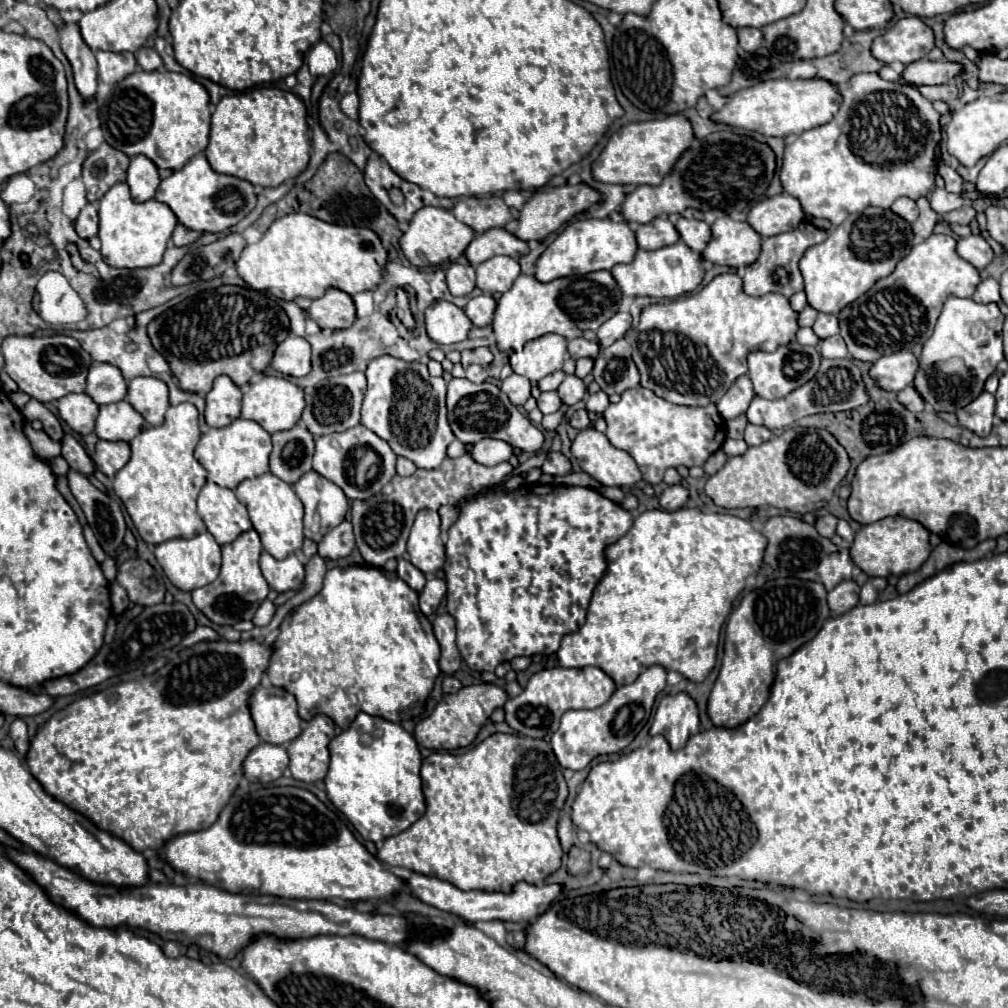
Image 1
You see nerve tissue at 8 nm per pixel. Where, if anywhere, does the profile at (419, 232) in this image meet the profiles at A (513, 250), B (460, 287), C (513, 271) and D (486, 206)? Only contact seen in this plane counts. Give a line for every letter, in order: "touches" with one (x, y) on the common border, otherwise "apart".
A: touches (467, 246)
B: touches (453, 261)
C: apart
D: touches (462, 222)

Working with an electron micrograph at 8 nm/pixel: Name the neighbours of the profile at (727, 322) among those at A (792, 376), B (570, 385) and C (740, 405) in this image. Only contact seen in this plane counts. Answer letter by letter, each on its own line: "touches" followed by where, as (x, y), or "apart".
A: touches (764, 350)
B: apart
C: touches (730, 386)

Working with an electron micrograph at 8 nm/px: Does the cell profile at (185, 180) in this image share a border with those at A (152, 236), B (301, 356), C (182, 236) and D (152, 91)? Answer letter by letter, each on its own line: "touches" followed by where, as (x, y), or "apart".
A: touches (168, 206)
B: apart
C: touches (190, 228)
D: touches (187, 161)

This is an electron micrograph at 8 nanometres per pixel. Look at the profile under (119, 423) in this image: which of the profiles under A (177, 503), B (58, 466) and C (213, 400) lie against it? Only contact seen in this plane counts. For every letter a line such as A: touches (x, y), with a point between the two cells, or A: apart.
A: touches (137, 434)
B: apart
C: apart

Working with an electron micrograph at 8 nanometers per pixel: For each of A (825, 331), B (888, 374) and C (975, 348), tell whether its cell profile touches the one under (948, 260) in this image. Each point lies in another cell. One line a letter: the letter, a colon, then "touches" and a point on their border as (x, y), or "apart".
A: touches (838, 323)
B: touches (896, 352)
C: touches (939, 315)

